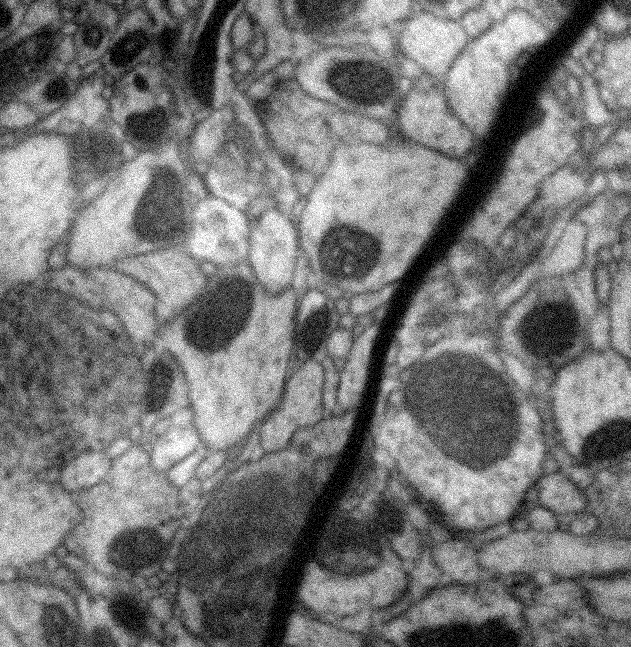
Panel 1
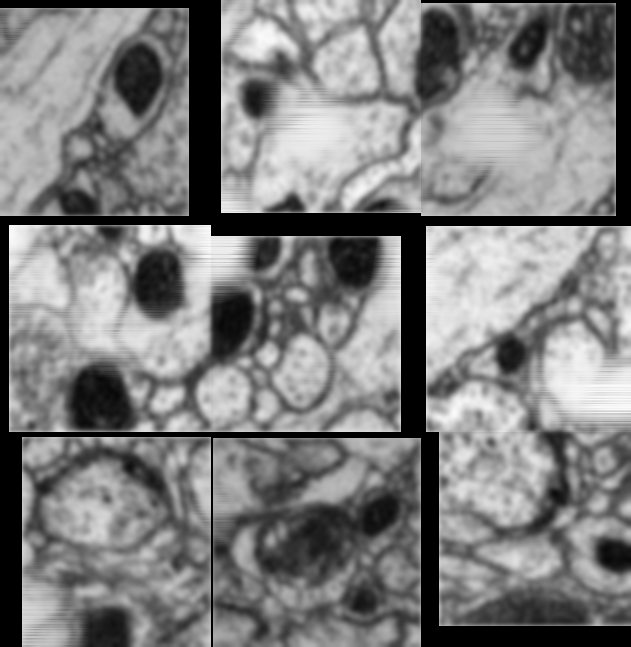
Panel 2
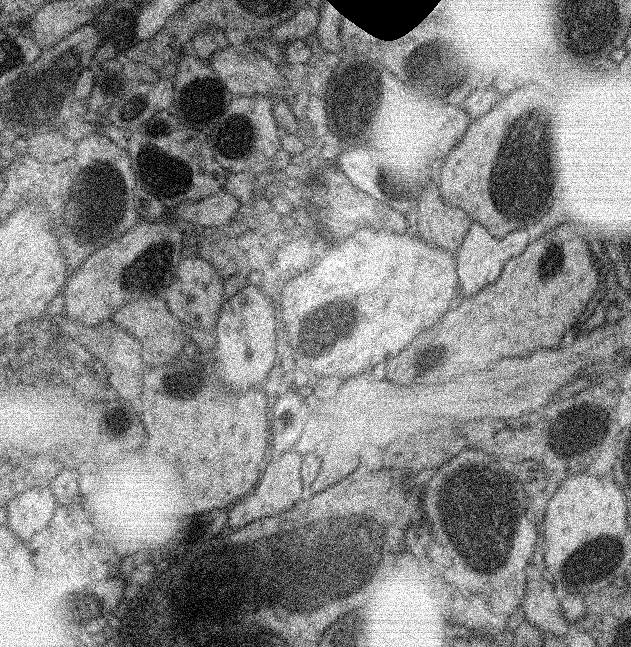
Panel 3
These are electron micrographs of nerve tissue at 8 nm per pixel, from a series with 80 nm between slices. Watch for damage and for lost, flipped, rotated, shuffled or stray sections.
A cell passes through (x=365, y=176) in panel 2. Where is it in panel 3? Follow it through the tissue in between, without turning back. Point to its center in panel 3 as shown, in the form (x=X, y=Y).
(x=480, y=259)

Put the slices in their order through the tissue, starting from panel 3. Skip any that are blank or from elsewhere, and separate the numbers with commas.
3, 1, 2

